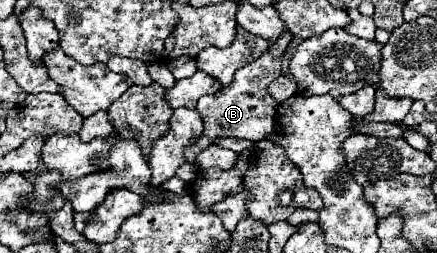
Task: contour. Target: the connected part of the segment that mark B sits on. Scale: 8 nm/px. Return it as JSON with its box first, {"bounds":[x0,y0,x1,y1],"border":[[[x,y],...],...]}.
{"bounds":[186,36,288,164],"border":[[[282,36],[272,44],[272,48],[268,48],[260,58],[256,58],[254,62],[250,62],[248,66],[240,68],[234,74],[234,80],[230,82],[230,86],[224,86],[218,90],[218,94],[212,96],[202,96],[198,100],[198,112],[204,120],[204,134],[202,138],[198,138],[188,150],[186,150],[186,158],[190,164],[194,164],[196,156],[210,146],[216,138],[222,136],[236,136],[236,138],[246,138],[252,142],[264,140],[272,134],[274,130],[274,116],[276,116],[276,106],[278,102],[268,94],[268,84],[274,82],[280,74],[280,56],[284,54],[288,46],[288,40],[284,42]]]}

